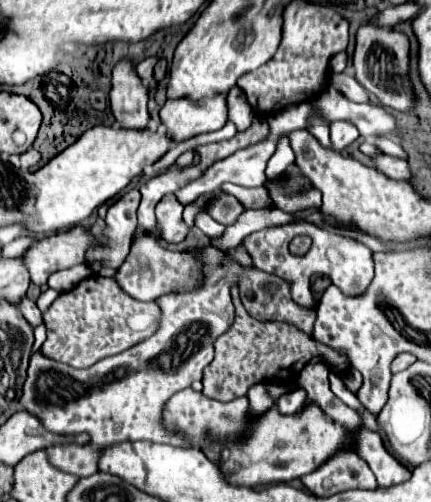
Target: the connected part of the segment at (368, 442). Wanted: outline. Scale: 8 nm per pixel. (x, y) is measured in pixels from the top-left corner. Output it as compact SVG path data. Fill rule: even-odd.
M361 428L355 438L355 448L373 470L379 486L393 486L411 478L411 472L385 450L381 436L377 432Z

